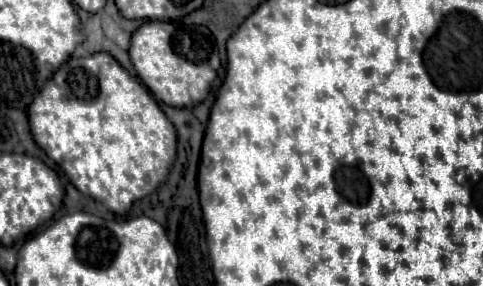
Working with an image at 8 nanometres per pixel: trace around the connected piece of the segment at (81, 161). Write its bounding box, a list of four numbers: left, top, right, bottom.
[27,52,175,214]

